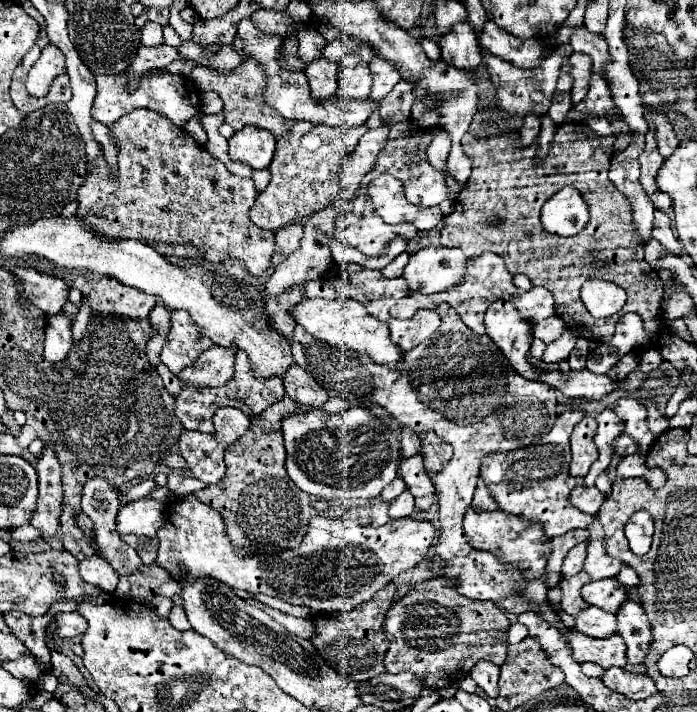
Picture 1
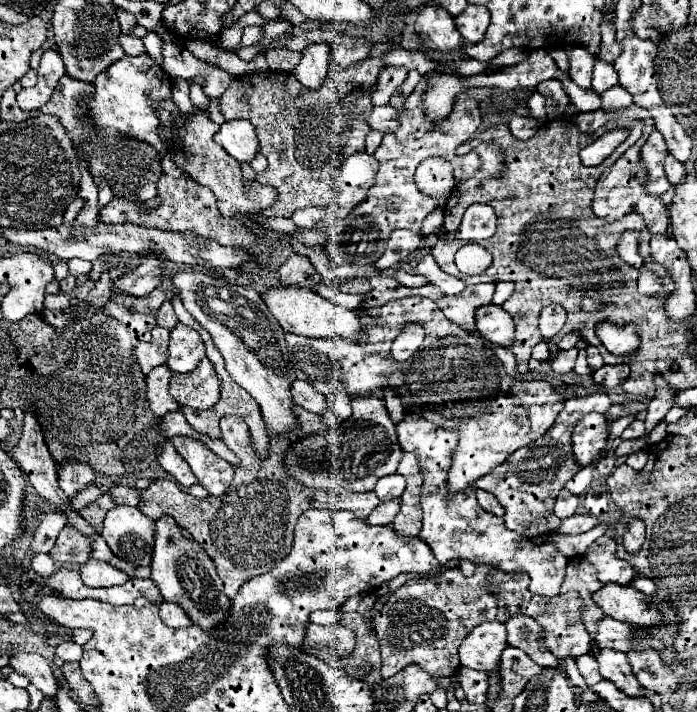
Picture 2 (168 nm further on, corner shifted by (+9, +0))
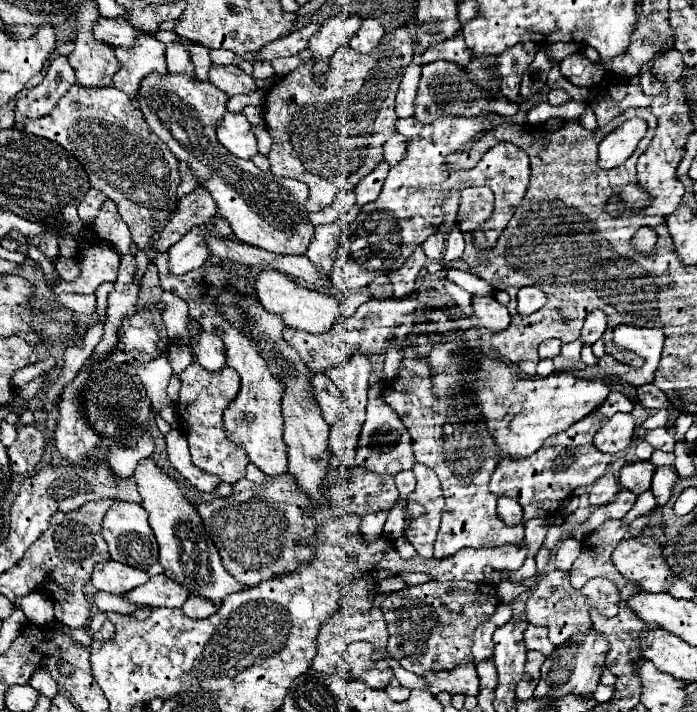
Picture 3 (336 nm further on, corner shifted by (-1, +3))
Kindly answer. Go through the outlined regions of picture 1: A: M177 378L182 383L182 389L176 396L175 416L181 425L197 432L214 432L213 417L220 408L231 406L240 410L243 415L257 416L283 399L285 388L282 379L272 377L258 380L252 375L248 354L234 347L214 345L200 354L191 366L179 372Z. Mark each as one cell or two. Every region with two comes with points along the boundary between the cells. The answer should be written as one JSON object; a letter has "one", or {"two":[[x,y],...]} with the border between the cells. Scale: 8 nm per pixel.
{"A":{"two":[[237,350],[234,353],[233,375],[226,384],[203,388],[182,385]]}}

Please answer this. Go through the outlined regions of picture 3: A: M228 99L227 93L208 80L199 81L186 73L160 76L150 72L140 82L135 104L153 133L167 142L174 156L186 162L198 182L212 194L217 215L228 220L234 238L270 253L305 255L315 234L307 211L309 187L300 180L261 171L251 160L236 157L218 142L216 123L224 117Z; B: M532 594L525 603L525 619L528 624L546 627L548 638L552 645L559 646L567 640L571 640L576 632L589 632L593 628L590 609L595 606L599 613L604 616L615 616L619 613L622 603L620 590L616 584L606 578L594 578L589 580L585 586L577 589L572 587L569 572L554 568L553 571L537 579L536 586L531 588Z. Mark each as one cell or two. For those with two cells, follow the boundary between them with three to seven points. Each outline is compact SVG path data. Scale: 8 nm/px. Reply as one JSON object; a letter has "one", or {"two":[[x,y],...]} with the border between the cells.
{"A":"one","B":"one"}

